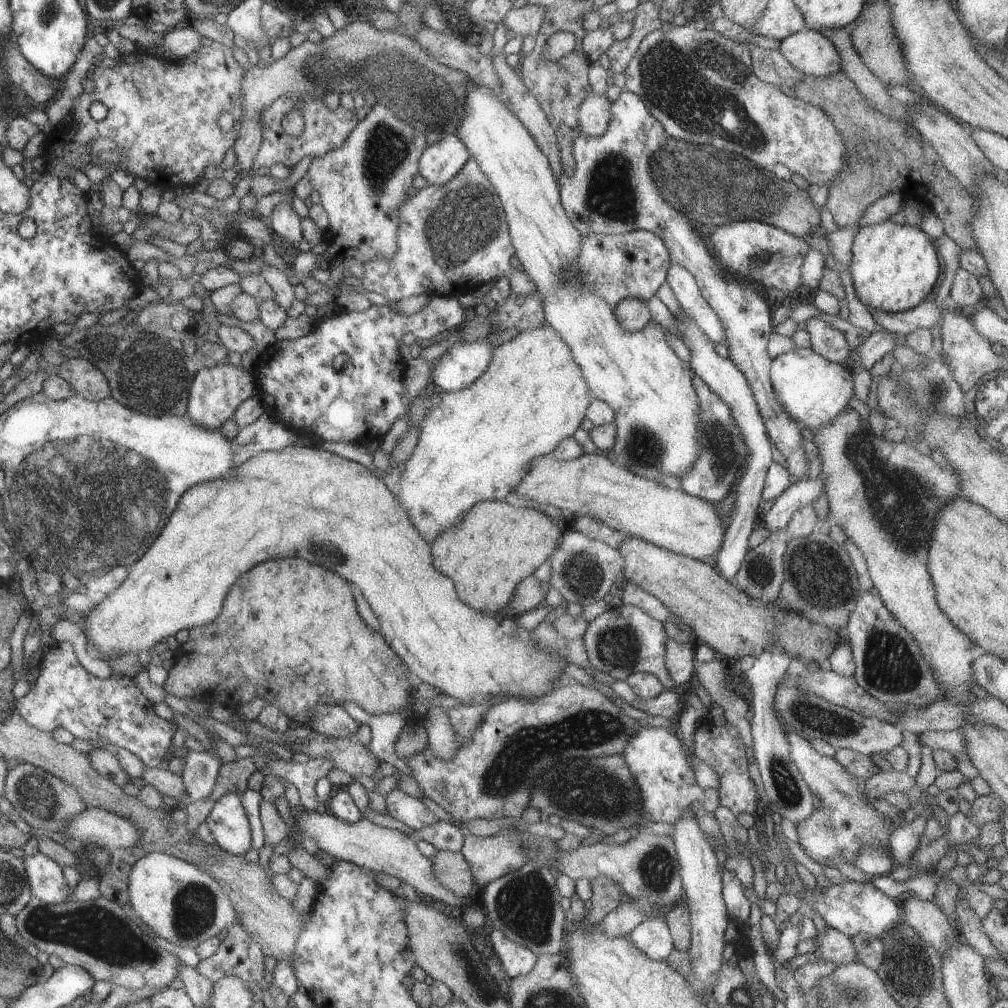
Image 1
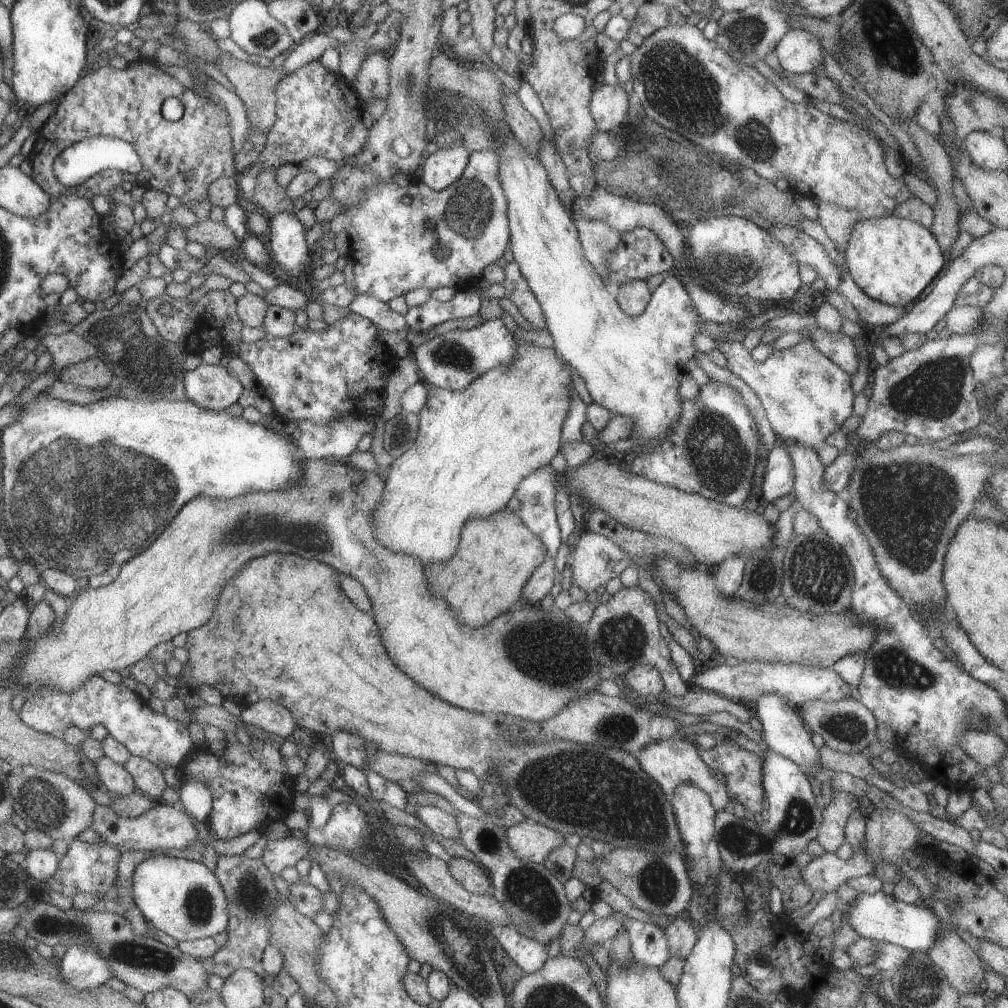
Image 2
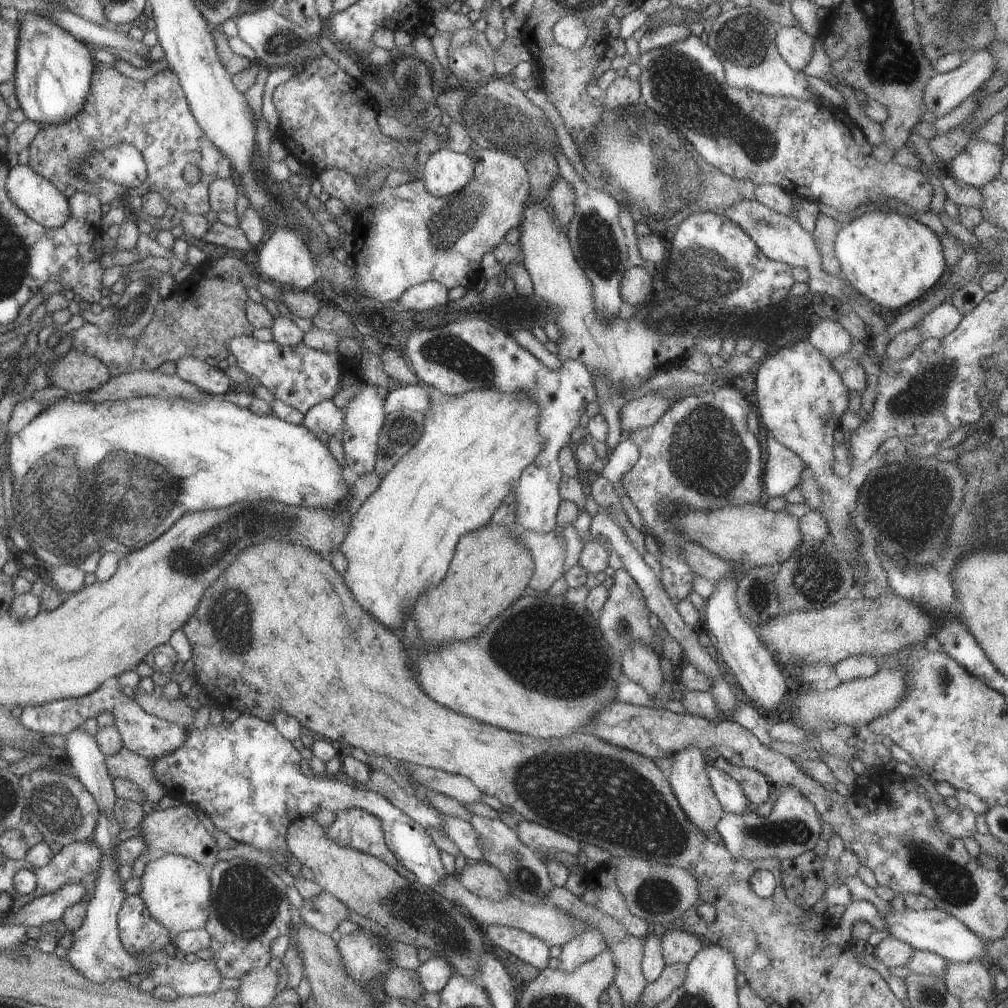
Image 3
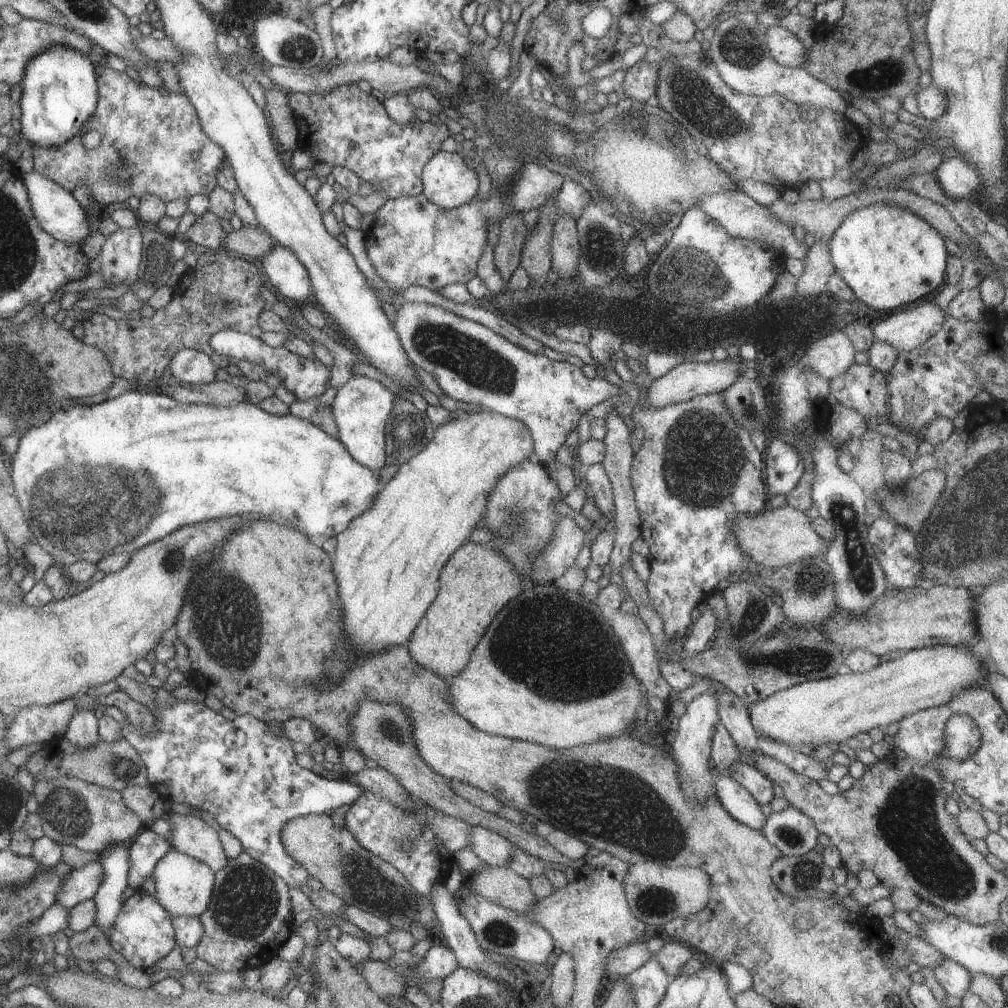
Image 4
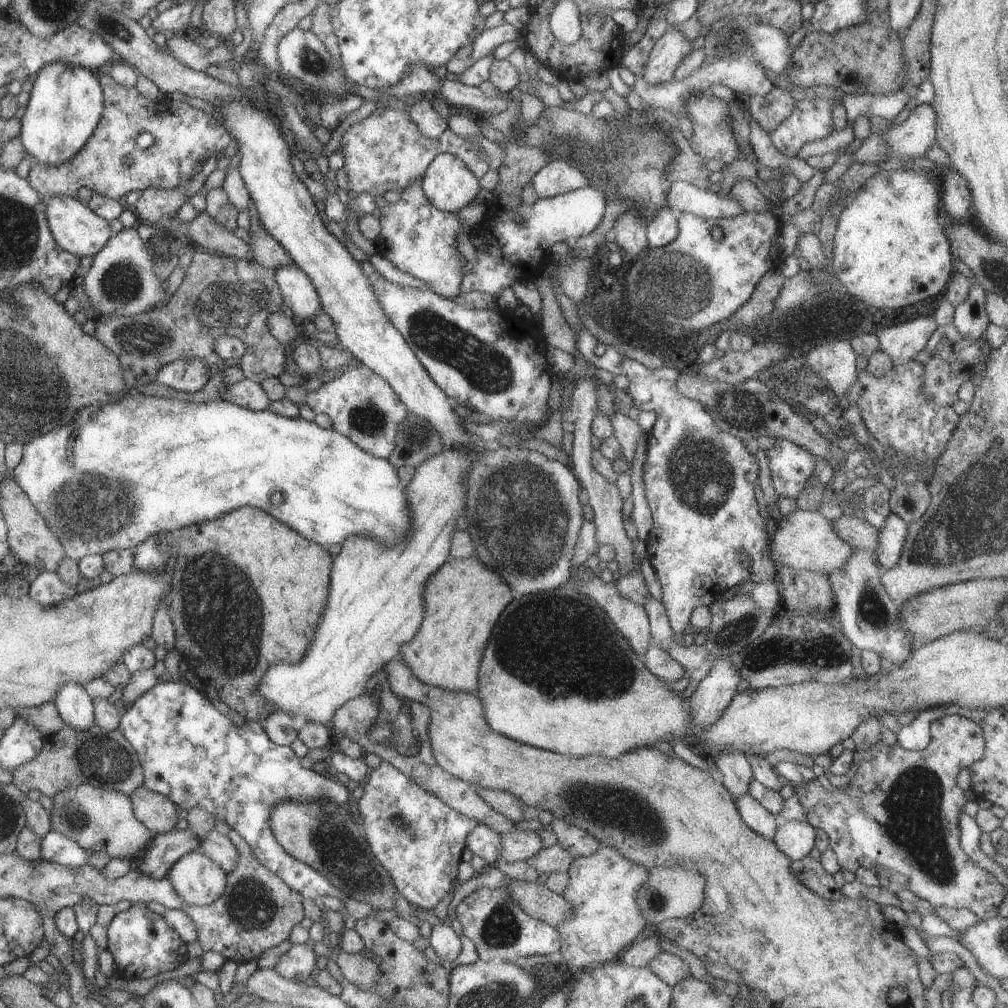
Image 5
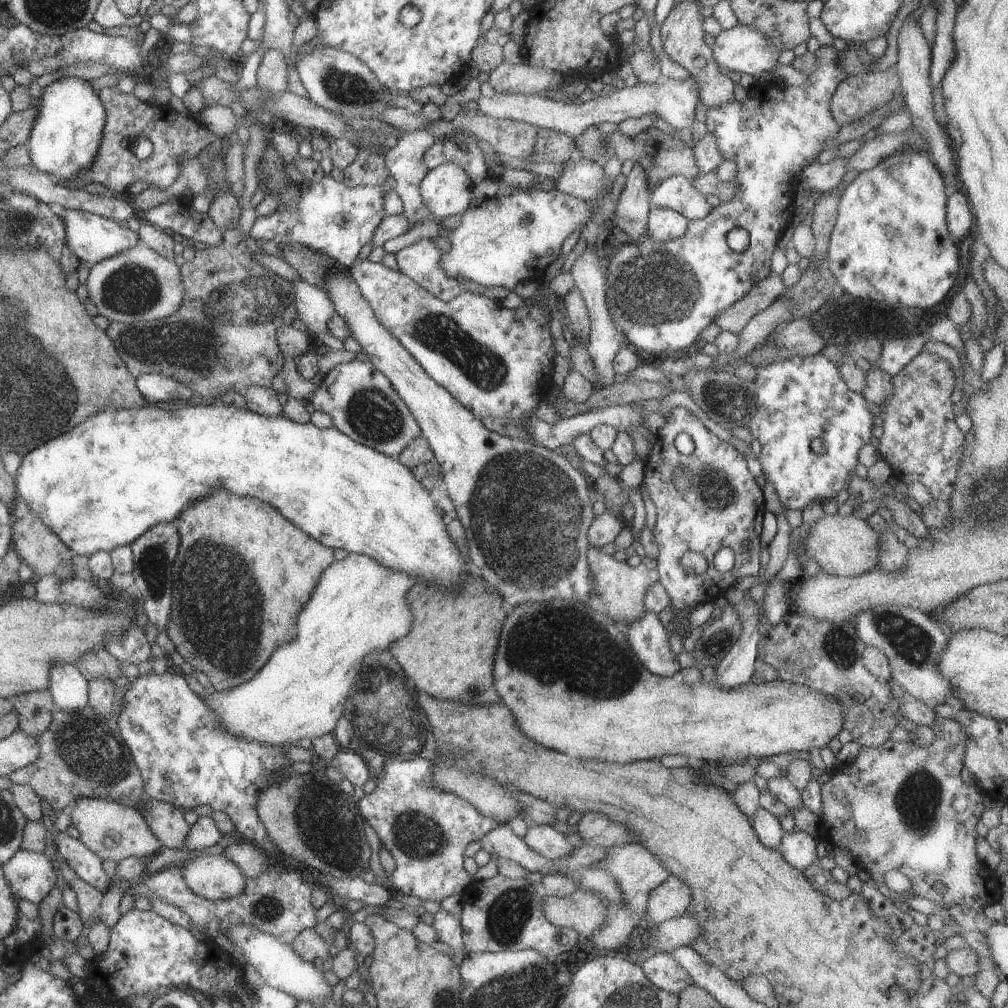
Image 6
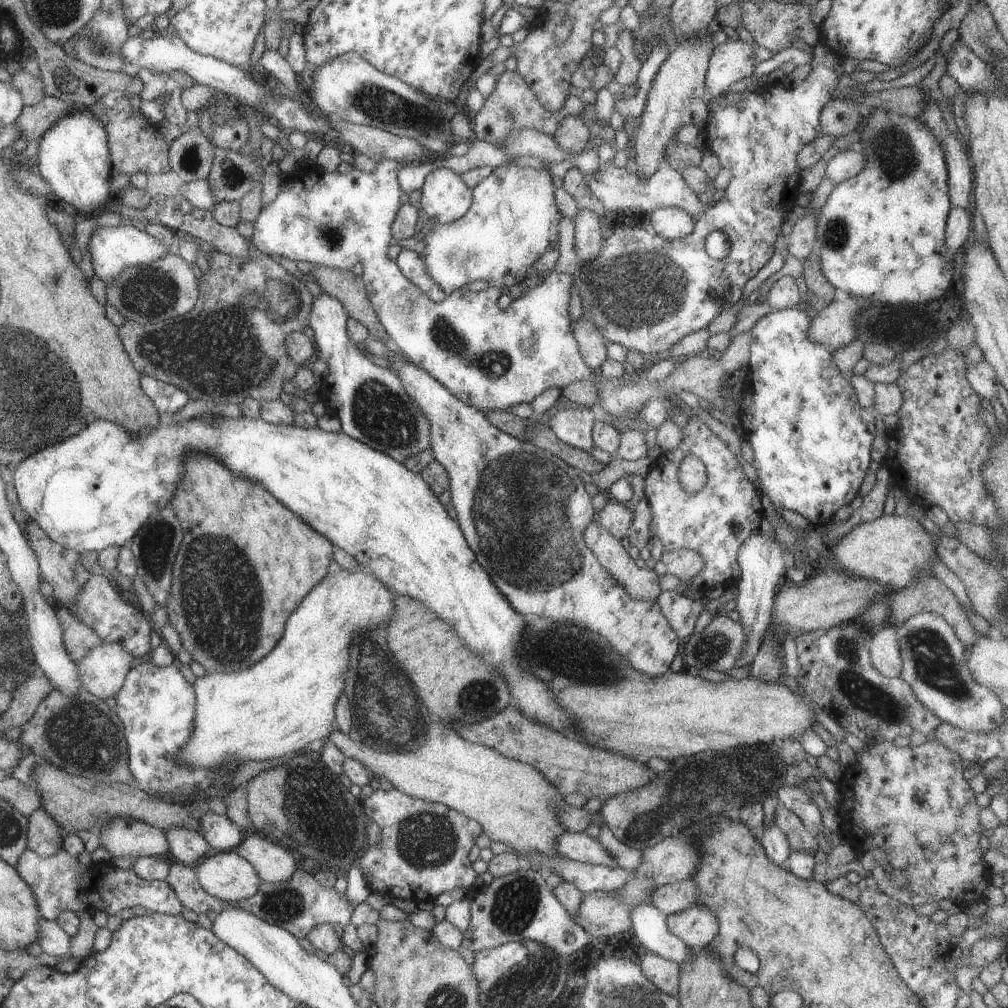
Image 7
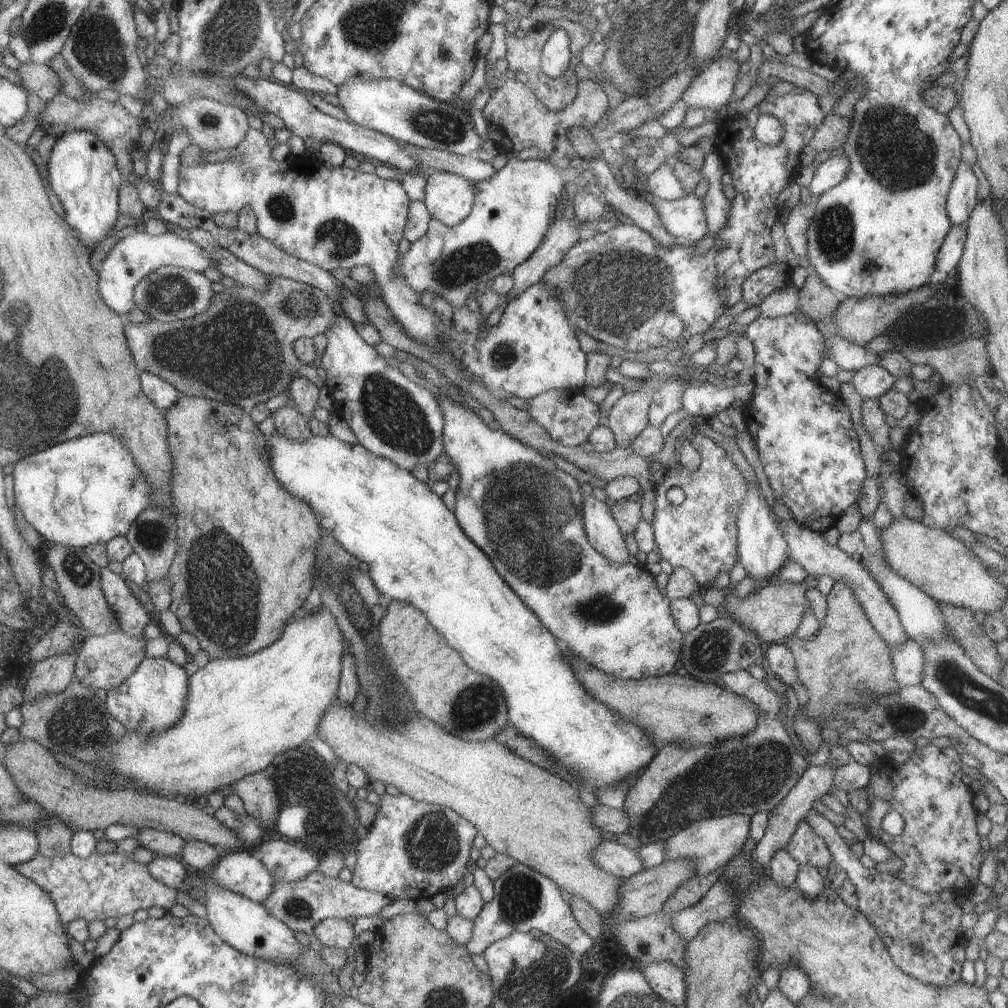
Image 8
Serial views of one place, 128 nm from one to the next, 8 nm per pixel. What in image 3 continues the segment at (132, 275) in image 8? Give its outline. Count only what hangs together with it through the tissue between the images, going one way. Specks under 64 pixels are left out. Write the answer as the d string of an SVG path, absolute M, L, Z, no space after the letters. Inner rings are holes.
M28 165L10 168L6 181L11 203L30 220L47 229L57 229L70 216L68 198L49 180L31 171Z

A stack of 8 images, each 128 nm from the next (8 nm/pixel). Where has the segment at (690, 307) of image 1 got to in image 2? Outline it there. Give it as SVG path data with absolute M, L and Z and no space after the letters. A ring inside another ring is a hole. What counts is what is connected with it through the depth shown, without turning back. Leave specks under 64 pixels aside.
M695 312L701 322L699 332L708 335L723 354L726 369L738 376L744 384L755 392L765 411L765 416L777 440L797 442L803 448L817 450L825 438L841 428L843 421L853 412L854 392L851 388L850 376L843 372L834 362L813 348L809 340L810 328L798 331L803 342L790 348L775 350L765 362L755 362L750 352L741 342L727 338L728 330L713 320L703 320Z

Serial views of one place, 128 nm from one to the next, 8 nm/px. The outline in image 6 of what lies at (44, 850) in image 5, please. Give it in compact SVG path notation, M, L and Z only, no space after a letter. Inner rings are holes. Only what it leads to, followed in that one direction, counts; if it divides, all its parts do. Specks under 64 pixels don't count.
M57 832L54 840L55 852L64 860L75 875L100 893L107 890L109 878L101 868L101 858L93 854L79 839L65 832Z

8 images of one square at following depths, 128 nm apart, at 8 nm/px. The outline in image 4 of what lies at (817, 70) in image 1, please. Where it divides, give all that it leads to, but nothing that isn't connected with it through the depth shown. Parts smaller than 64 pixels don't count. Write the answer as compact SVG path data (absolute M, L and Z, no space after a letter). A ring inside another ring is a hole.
M769 25L767 27L767 40L764 43L767 44L769 54L779 66L799 67L805 60L807 49L787 28Z

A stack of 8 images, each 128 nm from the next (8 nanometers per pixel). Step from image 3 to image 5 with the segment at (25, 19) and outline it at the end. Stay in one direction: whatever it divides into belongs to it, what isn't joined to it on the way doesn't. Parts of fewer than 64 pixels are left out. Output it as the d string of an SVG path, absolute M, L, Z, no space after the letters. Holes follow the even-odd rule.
M51 62L37 70L19 124L21 144L37 163L59 166L75 156L87 142L103 110L103 93L98 74L63 62Z

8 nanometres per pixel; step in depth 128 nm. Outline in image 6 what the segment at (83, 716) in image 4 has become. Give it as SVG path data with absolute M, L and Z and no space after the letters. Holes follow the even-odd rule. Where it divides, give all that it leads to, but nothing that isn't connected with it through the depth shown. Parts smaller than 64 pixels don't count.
M55 664L49 670L52 704L63 712L79 712L88 703L88 682L73 664Z

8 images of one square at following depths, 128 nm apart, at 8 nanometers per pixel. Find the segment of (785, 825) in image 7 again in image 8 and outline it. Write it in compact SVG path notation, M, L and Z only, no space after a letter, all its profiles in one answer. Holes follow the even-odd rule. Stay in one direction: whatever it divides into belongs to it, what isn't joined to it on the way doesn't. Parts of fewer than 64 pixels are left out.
M803 819L797 824L786 845L786 852L798 863L798 867L829 867L832 862L826 843L809 827Z

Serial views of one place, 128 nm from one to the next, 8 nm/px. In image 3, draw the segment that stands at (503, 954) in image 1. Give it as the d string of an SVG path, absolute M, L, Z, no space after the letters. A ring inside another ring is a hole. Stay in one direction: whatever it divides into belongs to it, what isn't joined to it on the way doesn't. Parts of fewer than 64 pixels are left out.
M487 924L480 926L483 942L493 944L499 949L512 954L536 969L545 969L549 960L548 947L543 940L518 929L502 925Z

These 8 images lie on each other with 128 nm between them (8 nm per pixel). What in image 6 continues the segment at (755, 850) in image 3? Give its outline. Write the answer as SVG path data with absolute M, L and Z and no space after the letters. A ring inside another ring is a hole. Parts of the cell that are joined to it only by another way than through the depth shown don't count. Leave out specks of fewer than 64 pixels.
M793 830L793 832L784 832L776 850L780 852L783 860L795 867L795 870L802 871L817 861L816 843L816 839L807 833Z

